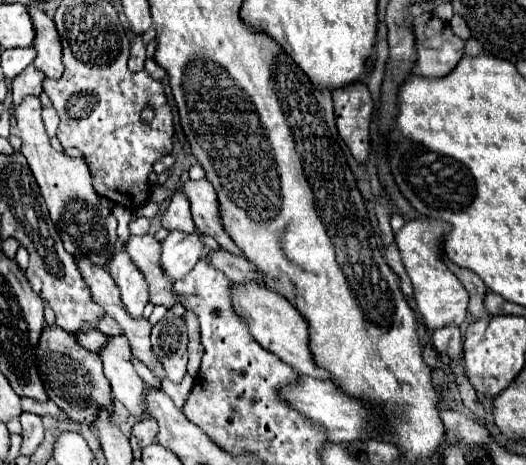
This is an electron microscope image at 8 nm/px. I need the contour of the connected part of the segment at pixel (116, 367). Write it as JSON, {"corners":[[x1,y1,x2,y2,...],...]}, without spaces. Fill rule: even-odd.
{"corners":[[125,335,107,337,107,343,99,349,99,357,103,361,103,371,109,379,113,399,121,401,131,415,145,413,143,381,131,365,131,349]]}

